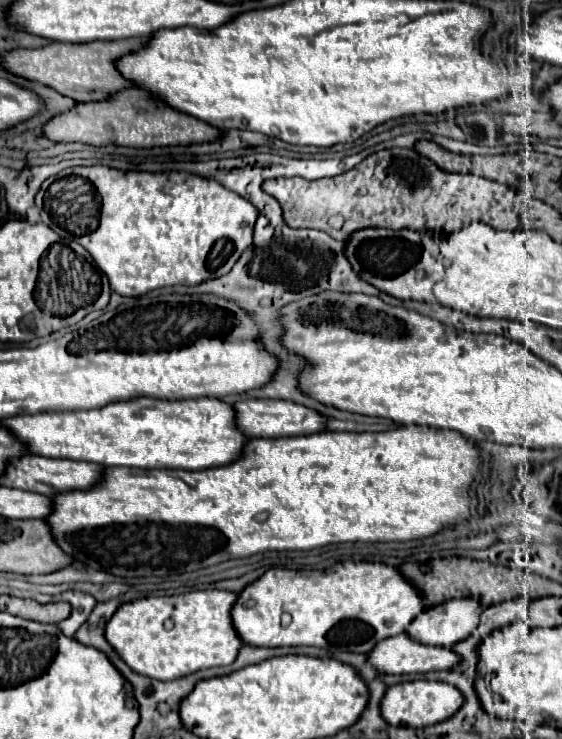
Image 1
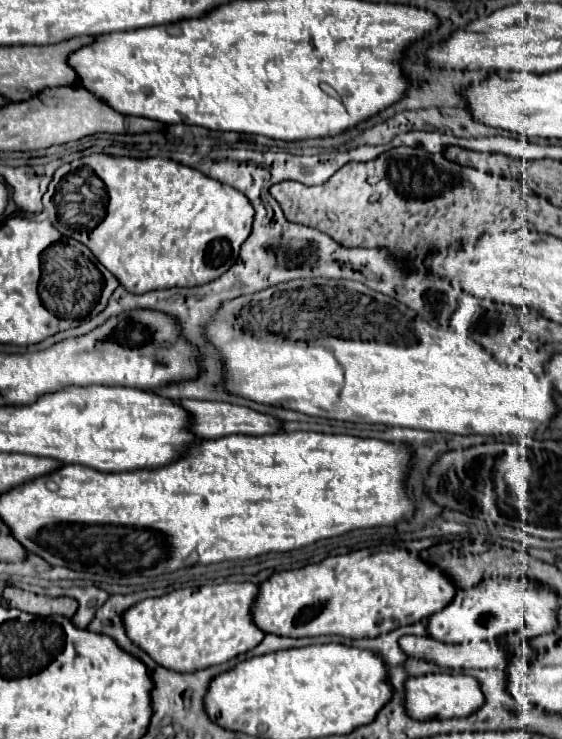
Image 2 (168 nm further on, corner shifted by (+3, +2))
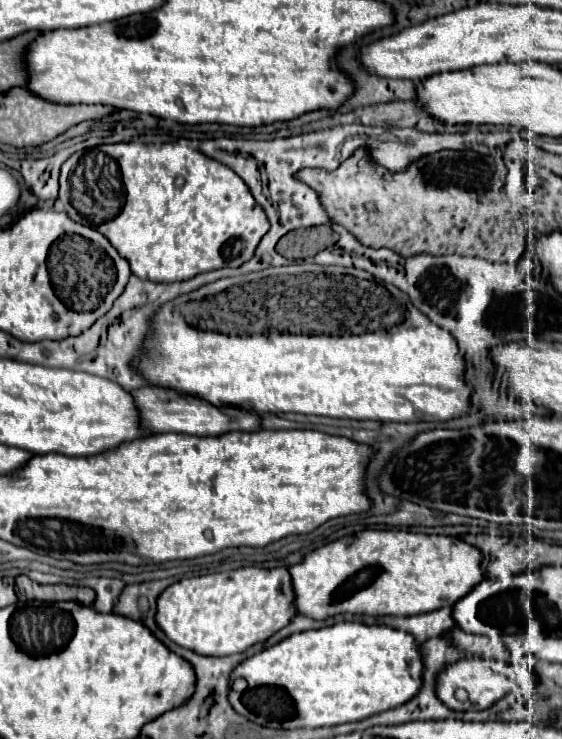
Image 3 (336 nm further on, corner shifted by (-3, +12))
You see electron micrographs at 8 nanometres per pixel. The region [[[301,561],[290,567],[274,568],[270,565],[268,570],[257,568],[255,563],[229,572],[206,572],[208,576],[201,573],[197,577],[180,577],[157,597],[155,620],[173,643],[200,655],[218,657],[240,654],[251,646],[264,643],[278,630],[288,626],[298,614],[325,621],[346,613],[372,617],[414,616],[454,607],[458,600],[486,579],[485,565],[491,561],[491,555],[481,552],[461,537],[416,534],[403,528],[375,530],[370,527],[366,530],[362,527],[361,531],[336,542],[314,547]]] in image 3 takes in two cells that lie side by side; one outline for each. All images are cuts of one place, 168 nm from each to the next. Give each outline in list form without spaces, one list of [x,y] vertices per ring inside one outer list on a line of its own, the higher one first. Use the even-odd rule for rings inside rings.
[[[362,527],[361,531],[346,535],[336,542],[314,547],[301,561],[289,567],[296,610],[300,615],[325,621],[346,613],[372,617],[414,616],[454,607],[458,600],[464,598],[478,583],[486,579],[485,565],[491,561],[491,555],[481,552],[479,548],[465,542],[461,537],[416,534],[403,528],[375,530],[370,527],[366,530]]]
[[[258,564],[241,567],[236,570],[201,573],[197,577],[178,578],[175,584],[165,588],[157,597],[157,620],[165,636],[173,643],[190,649],[204,656],[227,656],[240,654],[249,650],[251,646],[264,643],[278,630],[290,624],[290,620],[299,612],[294,605],[295,593],[289,567],[267,566],[257,568]]]

